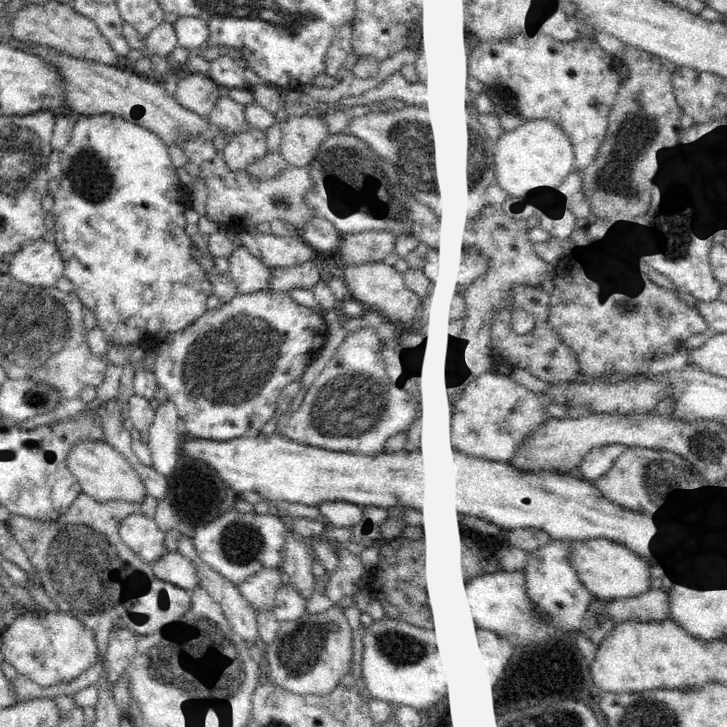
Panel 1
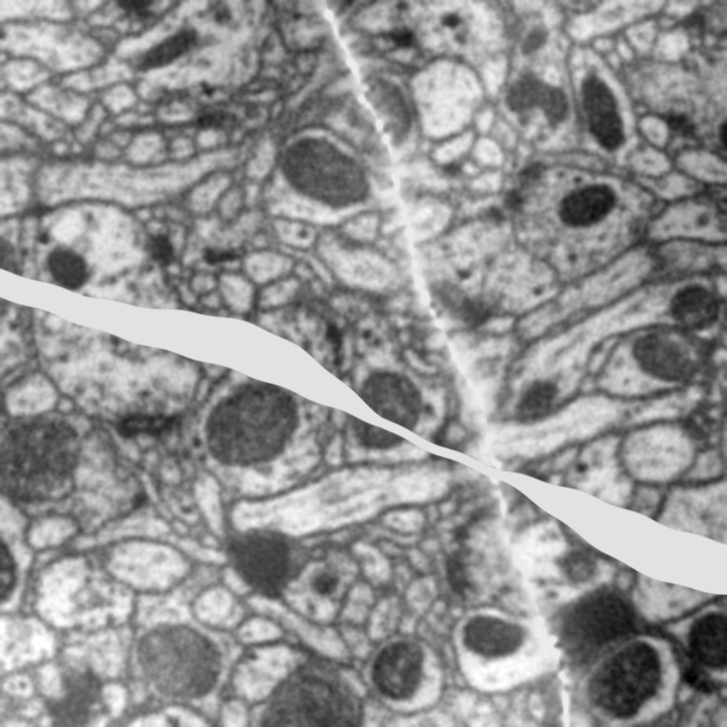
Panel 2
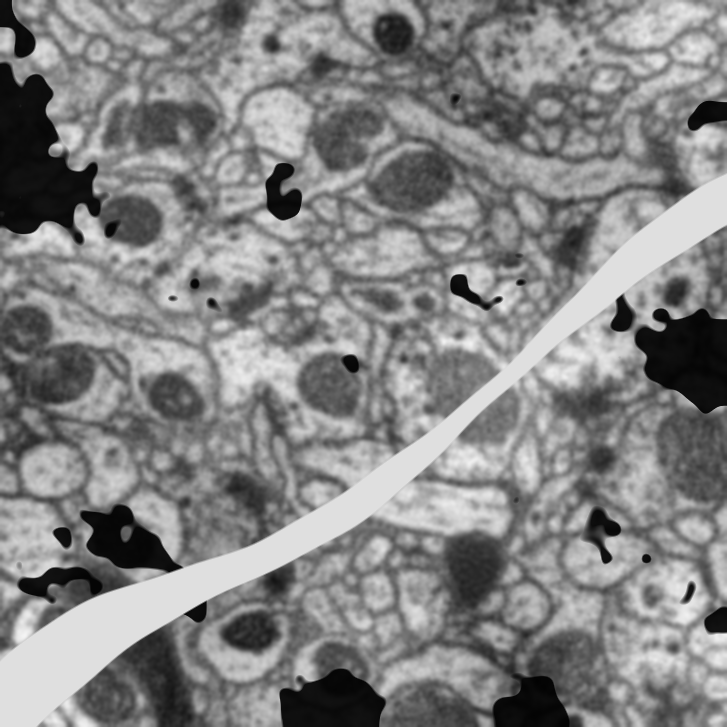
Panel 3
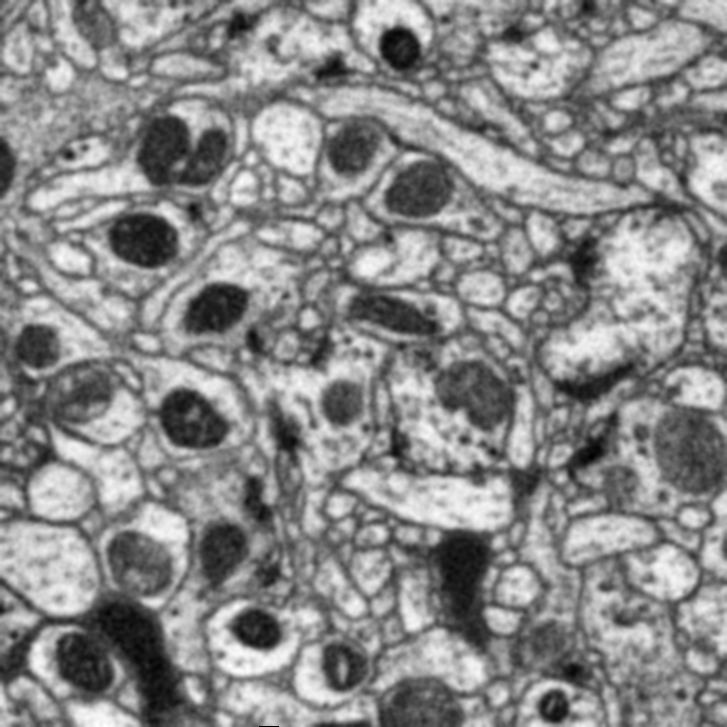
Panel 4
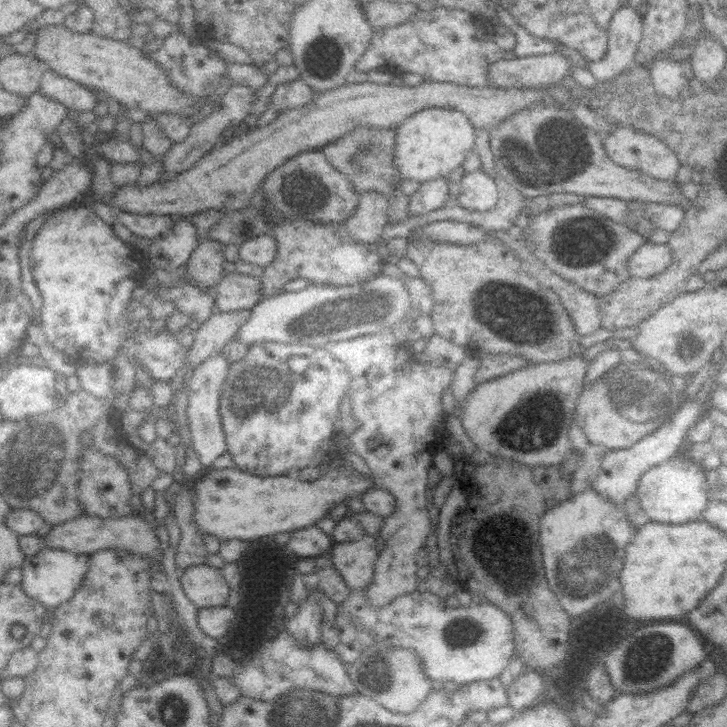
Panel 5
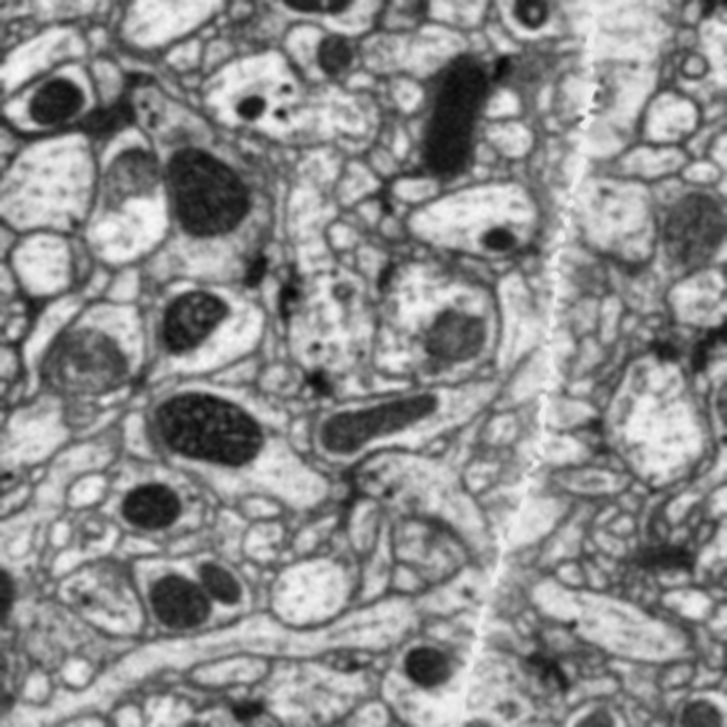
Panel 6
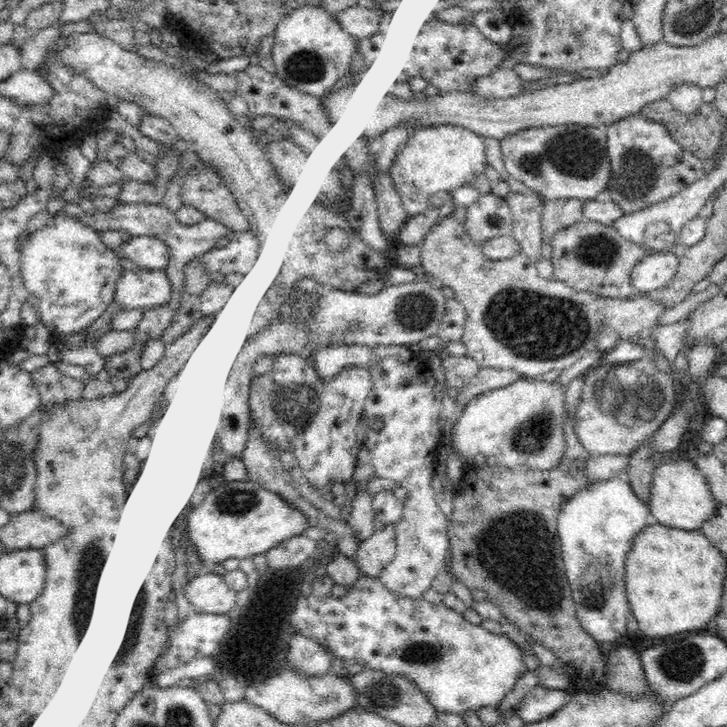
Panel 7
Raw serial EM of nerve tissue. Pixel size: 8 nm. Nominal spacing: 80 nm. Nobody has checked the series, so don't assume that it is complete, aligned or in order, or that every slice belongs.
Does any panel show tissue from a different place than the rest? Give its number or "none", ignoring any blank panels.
none

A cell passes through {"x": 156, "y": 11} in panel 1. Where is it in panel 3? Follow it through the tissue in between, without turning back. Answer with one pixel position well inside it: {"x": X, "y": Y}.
{"x": 677, "y": 77}

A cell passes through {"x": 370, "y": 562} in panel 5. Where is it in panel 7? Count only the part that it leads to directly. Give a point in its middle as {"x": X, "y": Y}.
{"x": 373, "y": 554}

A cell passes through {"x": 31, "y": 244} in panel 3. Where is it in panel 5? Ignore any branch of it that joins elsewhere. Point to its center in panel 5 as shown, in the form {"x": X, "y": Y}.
{"x": 653, "y": 258}

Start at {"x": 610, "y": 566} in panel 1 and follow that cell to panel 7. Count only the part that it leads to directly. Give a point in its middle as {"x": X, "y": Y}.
{"x": 681, "y": 497}

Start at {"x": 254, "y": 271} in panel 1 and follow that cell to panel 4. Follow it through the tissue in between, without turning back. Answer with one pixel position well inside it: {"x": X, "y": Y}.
{"x": 521, "y": 302}

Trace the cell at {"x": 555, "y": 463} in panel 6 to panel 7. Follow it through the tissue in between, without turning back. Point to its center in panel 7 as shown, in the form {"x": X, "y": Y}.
{"x": 150, "y": 253}

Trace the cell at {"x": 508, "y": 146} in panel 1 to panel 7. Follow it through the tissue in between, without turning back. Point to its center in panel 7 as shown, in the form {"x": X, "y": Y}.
{"x": 437, "y": 159}

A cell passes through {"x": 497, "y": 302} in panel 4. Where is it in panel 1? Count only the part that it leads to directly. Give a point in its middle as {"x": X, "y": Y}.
{"x": 277, "y": 252}

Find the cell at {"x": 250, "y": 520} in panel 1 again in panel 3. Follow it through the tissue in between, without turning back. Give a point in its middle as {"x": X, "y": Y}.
{"x": 423, "y": 598}

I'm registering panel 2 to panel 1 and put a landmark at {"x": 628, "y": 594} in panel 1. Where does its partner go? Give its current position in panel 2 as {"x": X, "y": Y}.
{"x": 671, "y": 469}

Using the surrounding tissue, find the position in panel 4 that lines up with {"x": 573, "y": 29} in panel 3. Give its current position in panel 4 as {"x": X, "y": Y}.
{"x": 585, "y": 46}

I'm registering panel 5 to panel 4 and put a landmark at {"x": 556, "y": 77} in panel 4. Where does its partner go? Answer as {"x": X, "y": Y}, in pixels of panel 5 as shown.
{"x": 170, "y": 77}

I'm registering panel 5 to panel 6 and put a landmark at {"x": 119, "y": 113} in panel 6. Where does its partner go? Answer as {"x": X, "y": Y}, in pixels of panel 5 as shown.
{"x": 589, "y": 638}

